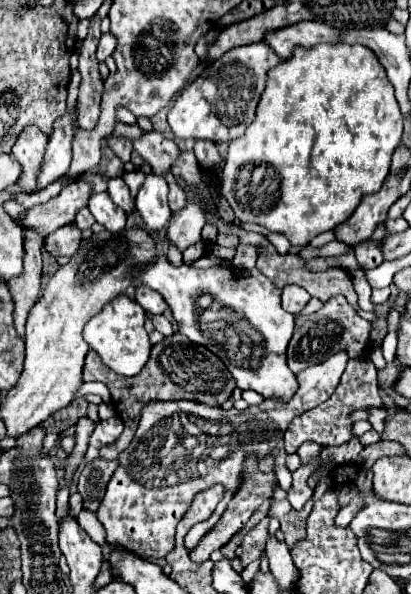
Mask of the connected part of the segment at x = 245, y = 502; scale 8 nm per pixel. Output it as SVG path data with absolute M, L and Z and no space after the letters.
M248 457L248 461L246 461L246 481L244 481L242 489L238 489L238 493L234 495L234 499L230 501L230 505L226 507L224 515L222 515L220 521L214 525L214 529L208 531L208 533L200 539L200 543L190 551L190 559L192 559L194 563L202 565L202 563L210 557L212 551L216 551L216 549L220 549L224 543L228 543L230 537L246 525L246 521L250 519L250 515L252 515L266 499L272 497L276 485L278 485L278 481L276 481L275 473L273 471L260 473L260 471L258 471L258 465L256 465L256 461L254 461L254 457Z

